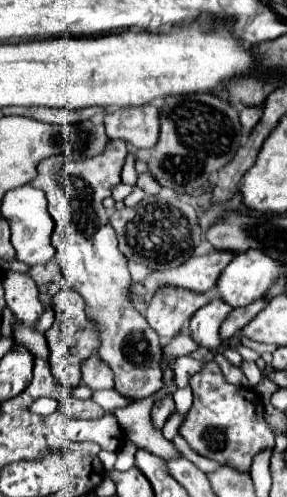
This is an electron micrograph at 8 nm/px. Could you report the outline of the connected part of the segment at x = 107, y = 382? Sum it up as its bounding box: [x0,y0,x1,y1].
[81,355,113,391]

